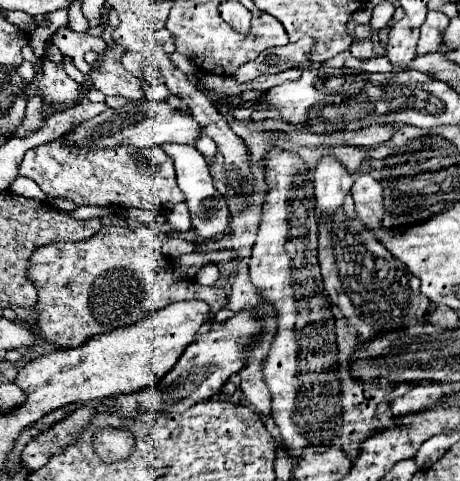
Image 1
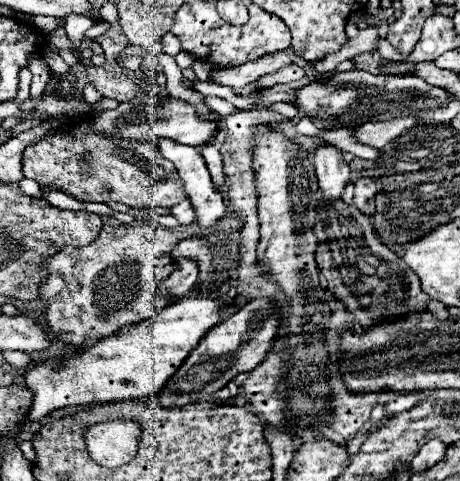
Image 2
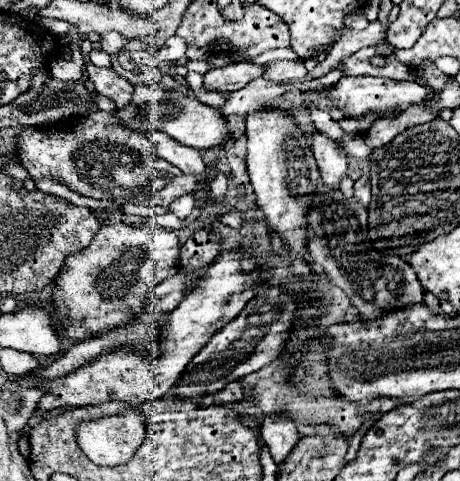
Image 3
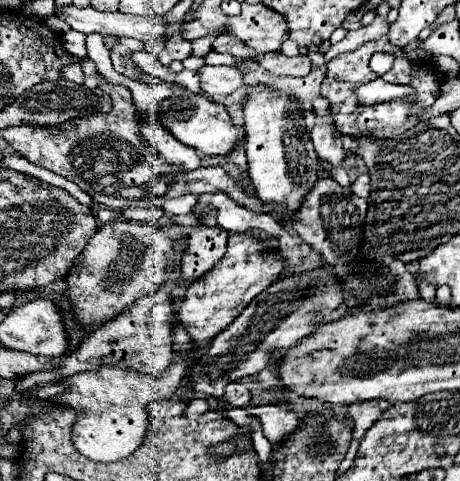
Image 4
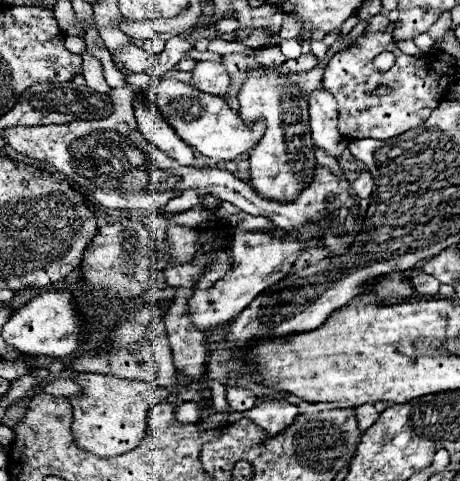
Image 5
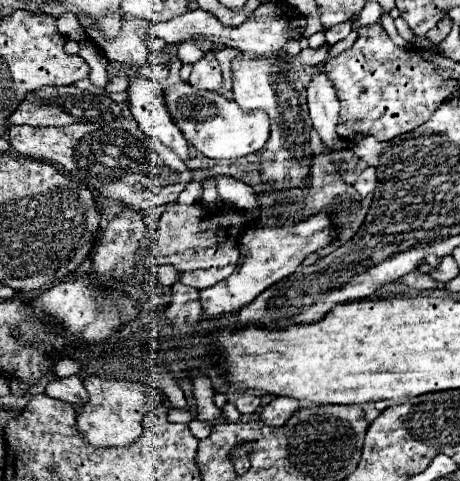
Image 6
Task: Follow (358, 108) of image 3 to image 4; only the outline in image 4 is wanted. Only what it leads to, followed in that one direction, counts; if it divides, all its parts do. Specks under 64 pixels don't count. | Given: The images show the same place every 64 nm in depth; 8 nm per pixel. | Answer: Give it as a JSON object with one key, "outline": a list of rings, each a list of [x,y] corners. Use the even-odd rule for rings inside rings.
{"outline":[[[376,78],[368,84],[360,84],[354,88],[356,98],[360,104],[364,106],[372,106],[372,104],[382,104],[382,102],[392,102],[392,100],[400,100],[404,96],[412,94],[412,86],[402,86],[402,84],[388,84],[382,78]]]}

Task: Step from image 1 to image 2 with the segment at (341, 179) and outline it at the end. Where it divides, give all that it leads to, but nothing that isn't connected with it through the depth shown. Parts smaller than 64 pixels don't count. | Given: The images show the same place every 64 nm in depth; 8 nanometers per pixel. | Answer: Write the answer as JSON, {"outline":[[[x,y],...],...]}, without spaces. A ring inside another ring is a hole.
{"outline":[[[328,144],[320,146],[314,152],[314,170],[318,178],[320,196],[330,202],[340,198],[350,182],[350,168],[344,160],[342,150]]]}

